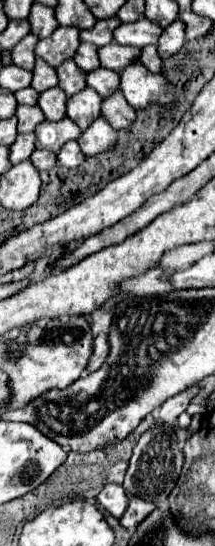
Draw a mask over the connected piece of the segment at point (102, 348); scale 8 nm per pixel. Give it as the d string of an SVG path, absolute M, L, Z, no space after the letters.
M100 333L98 337L96 337L96 341L94 341L96 345L94 345L94 355L92 355L92 359L90 359L90 367L86 369L86 371L94 371L94 369L98 369L98 367L102 367L102 363L106 361L106 357L108 357L108 349L110 349L110 343L108 343L108 333Z

